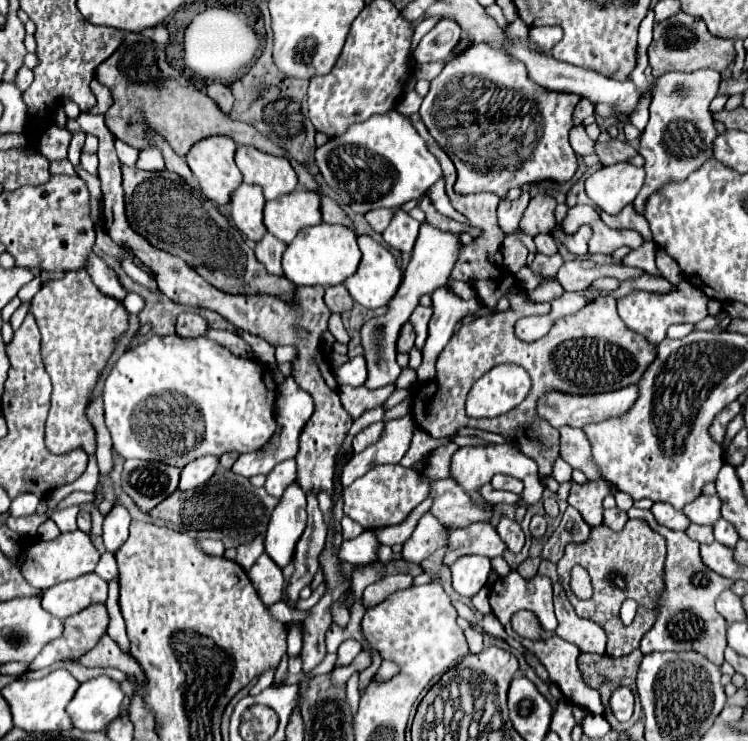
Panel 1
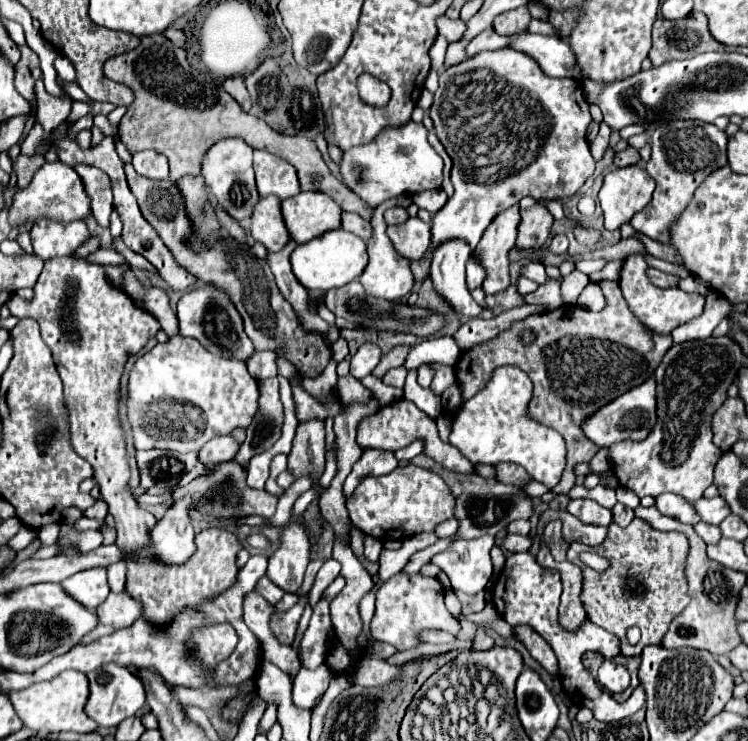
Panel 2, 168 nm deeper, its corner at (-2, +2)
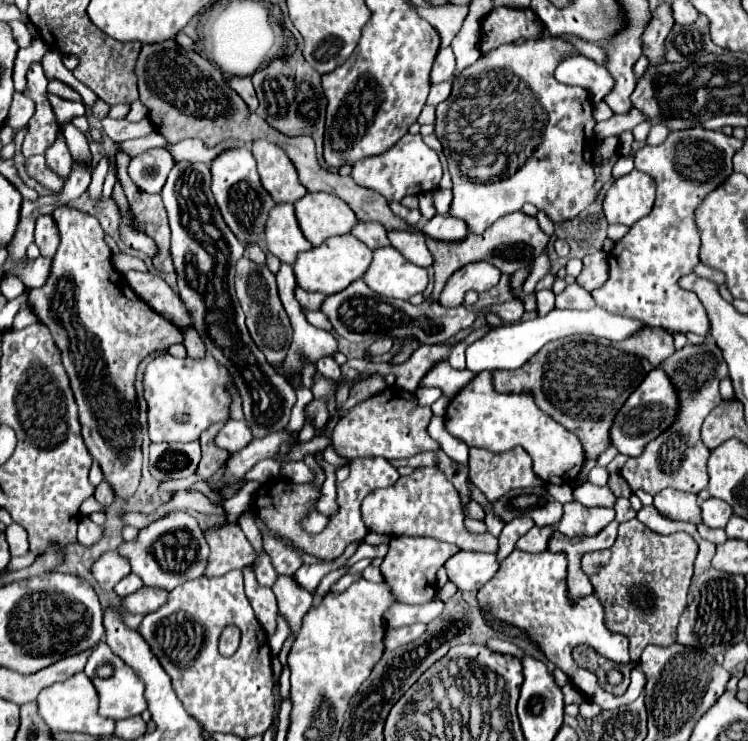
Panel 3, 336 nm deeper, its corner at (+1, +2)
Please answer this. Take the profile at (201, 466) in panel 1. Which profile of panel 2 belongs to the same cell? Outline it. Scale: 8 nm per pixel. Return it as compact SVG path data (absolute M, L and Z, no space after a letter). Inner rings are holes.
M227 434L227 438L213 438L211 442L207 442L207 446L199 450L199 460L207 466L213 466L219 462L233 460L237 450L239 450L239 444L231 434Z

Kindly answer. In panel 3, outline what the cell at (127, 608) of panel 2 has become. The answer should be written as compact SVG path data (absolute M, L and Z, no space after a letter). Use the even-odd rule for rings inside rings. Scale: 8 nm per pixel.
M142 586L138 592L122 598L122 610L126 614L150 614L158 610L168 600L168 592L162 588Z

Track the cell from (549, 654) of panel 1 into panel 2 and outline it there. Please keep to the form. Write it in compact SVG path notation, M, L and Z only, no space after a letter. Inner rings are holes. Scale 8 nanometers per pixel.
M529 552L509 554L505 568L503 568L503 572L497 578L495 588L493 588L495 610L501 614L501 618L505 622L509 622L511 626L527 624L551 644L551 648L555 650L555 654L559 658L559 678L561 678L563 690L567 692L567 696L577 706L591 708L595 718L601 720L601 722L617 722L617 720L623 720L623 718L635 714L645 704L645 690L641 686L637 686L633 690L629 700L619 704L609 690L601 688L593 680L593 676L585 670L585 666L581 662L581 656L589 650L601 652L605 658L619 656L621 654L621 640L615 638L615 634L603 630L601 626L591 624L591 620L585 620L583 626L579 626L579 630L575 630L575 632L563 630L561 624L559 624L559 596L561 596L561 576L559 576L559 572L539 566L535 556L529 554Z

